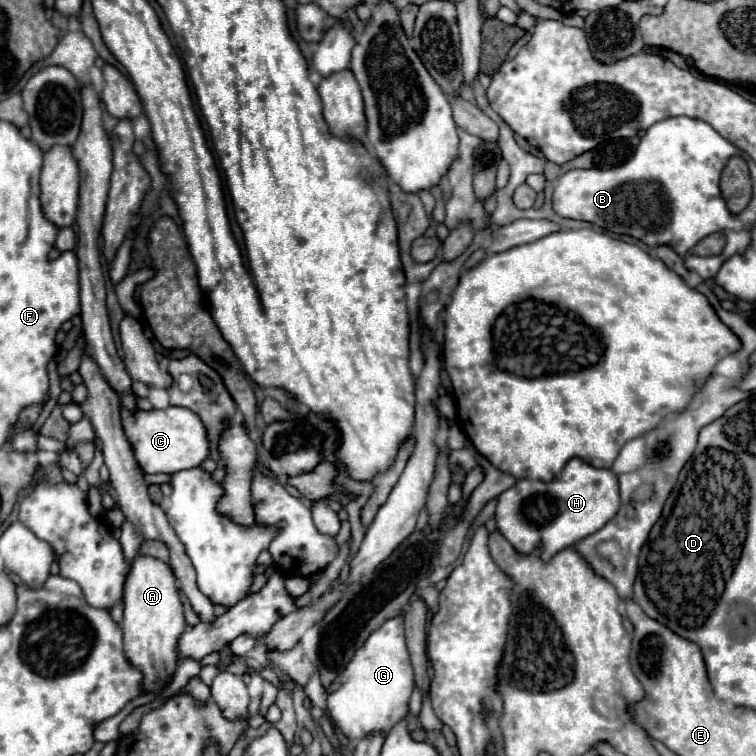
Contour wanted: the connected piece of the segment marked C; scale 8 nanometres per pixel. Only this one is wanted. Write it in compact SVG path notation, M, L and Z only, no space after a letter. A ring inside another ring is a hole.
M167 407L155 411L123 411L123 429L133 447L135 459L145 473L175 473L201 465L209 457L207 429L197 413L185 407Z

